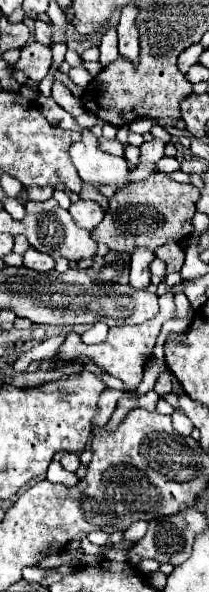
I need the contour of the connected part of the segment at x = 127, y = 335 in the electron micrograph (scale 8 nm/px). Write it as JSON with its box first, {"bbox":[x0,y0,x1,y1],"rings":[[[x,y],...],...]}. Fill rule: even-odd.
{"bbox":[59,292,175,392],"rings":[[[167,292],[167,294],[163,294],[159,298],[161,314],[157,314],[153,320],[147,320],[147,322],[143,322],[139,326],[115,326],[115,328],[109,328],[109,336],[101,344],[87,346],[87,344],[79,342],[81,340],[79,334],[75,334],[75,332],[67,334],[65,342],[59,348],[59,356],[63,360],[71,360],[75,356],[89,356],[97,366],[101,366],[103,370],[107,370],[111,376],[119,378],[125,384],[123,392],[137,392],[137,386],[139,386],[141,376],[143,376],[143,368],[145,368],[145,364],[149,362],[149,358],[153,354],[155,340],[157,340],[157,334],[161,330],[161,324],[173,316],[173,308],[175,308],[173,306],[173,296],[175,296],[173,292]]]}

